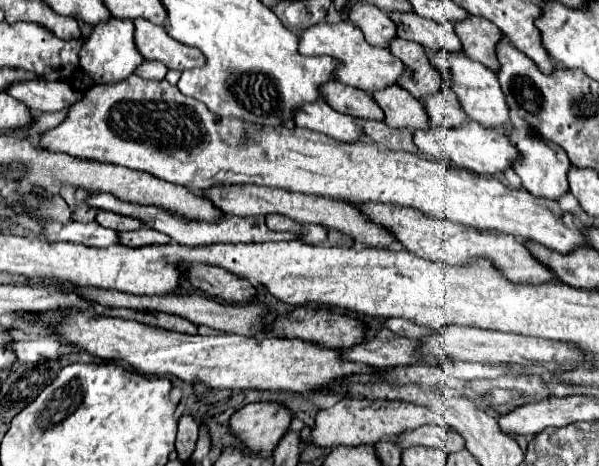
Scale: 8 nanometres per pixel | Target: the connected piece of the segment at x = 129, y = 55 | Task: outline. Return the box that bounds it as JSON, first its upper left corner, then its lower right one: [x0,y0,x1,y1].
[79,19,145,83]

